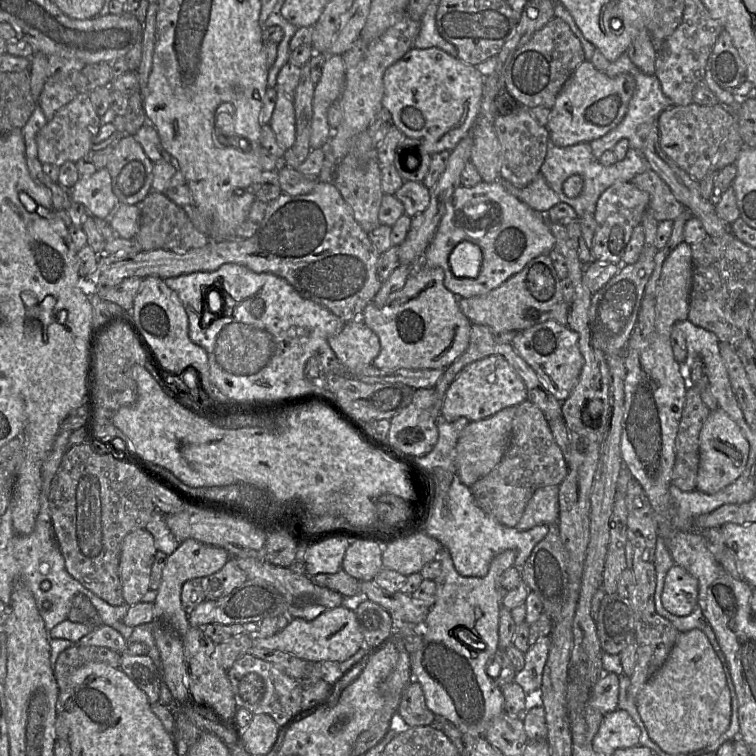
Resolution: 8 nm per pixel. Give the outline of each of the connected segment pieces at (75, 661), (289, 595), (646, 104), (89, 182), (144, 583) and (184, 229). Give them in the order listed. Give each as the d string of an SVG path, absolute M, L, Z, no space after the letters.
M73 644L60 653L54 667L59 690L65 689L70 676L78 668L91 662L106 663L120 668L121 654L105 647Z
M233 555L230 557L235 560L249 579L261 579L272 585L283 596L287 605L287 614L290 617L313 620L321 613L346 603L344 596L337 591L316 584L305 572L296 571L291 567L277 566L265 559L242 558Z
M627 52L623 53L617 60L610 62L609 67L604 71L609 77L619 74L630 74L635 80L635 90L628 105L627 112L622 121L604 136L590 142L591 150L595 158L599 159L603 152L612 150L623 138L629 142L629 148L641 151L644 141L654 126L658 126L659 114L670 108L673 103L664 95L659 79L654 75L642 73L630 60Z
M107 168L97 170L90 176L81 176L69 189L72 201L82 204L89 215L109 219L121 204L112 188L111 175Z
M145 528L128 533L122 541L119 573L126 604L139 603L149 590L151 568L157 549Z
M152 190L139 207L141 224L134 240L140 246L141 251L163 249L185 253L192 249L204 247L210 242L207 235L196 229L185 209L163 193Z

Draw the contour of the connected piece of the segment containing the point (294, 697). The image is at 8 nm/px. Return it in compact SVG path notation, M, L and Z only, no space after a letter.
M247 653L227 670L227 675L237 708L245 708L253 715L268 714L280 728L302 711L302 682L289 677L272 663Z

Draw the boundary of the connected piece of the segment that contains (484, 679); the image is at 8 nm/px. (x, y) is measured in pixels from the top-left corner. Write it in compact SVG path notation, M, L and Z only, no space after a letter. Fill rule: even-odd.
M442 548L438 556L441 563L440 574L434 579L436 599L423 622L423 642L417 651L411 654L412 678L420 683L428 709L437 718L451 722L462 732L472 736L485 737L493 719L503 712L503 694L487 675L486 669L499 649L498 627L501 599L497 592L498 580L507 569L513 567L515 557L516 553L513 550L504 550L492 559L485 576L464 577L456 571L449 552ZM459 633L469 635L474 641L481 641L485 649L475 651L467 647L457 639Z

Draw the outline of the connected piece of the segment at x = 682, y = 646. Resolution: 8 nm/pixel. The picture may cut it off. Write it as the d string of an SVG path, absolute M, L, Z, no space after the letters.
M699 629L678 634L664 664L638 693L635 704L649 737L668 754L705 748L728 729L731 696L722 663Z

